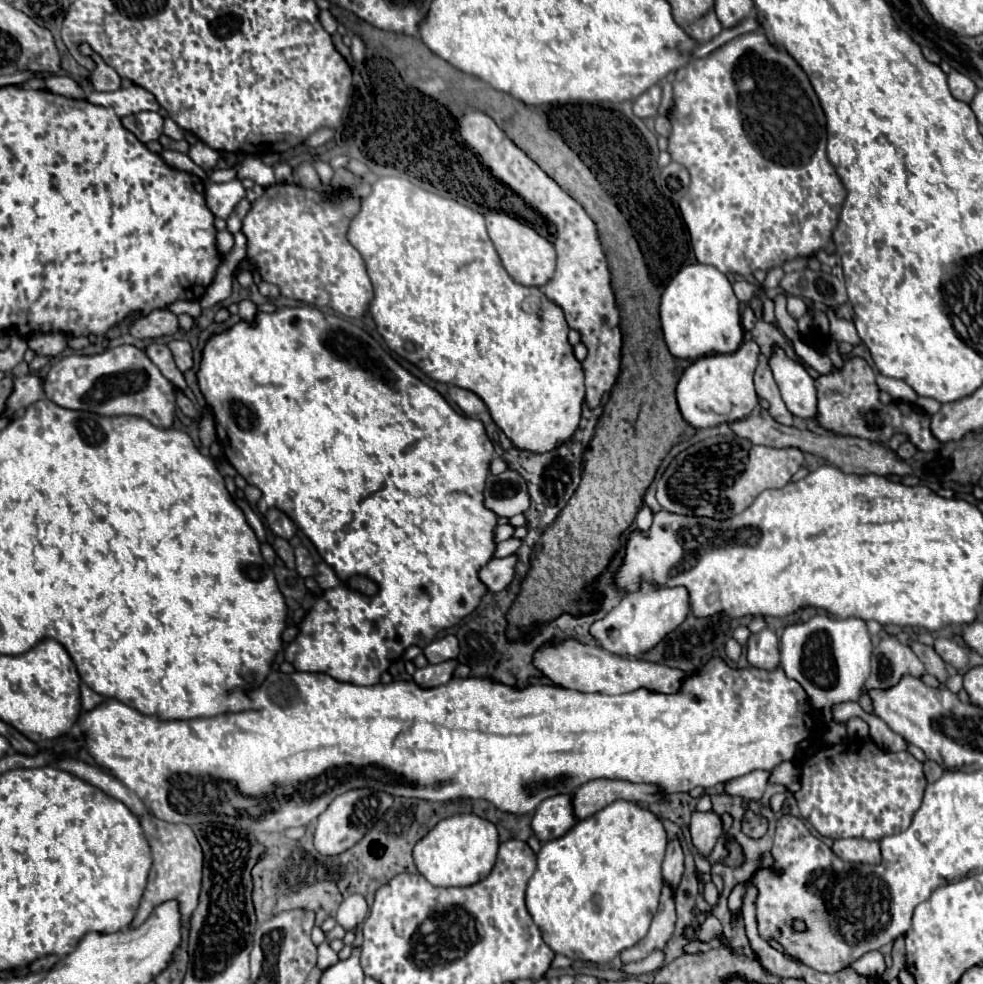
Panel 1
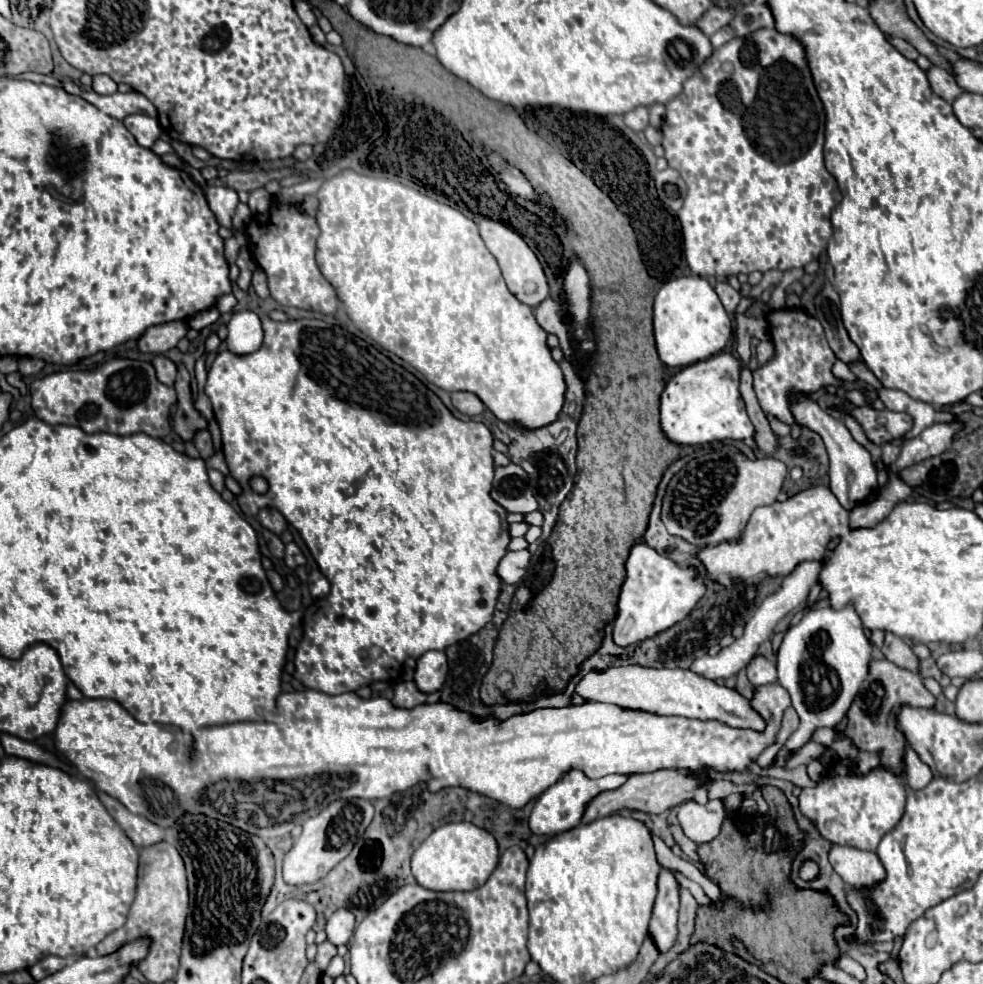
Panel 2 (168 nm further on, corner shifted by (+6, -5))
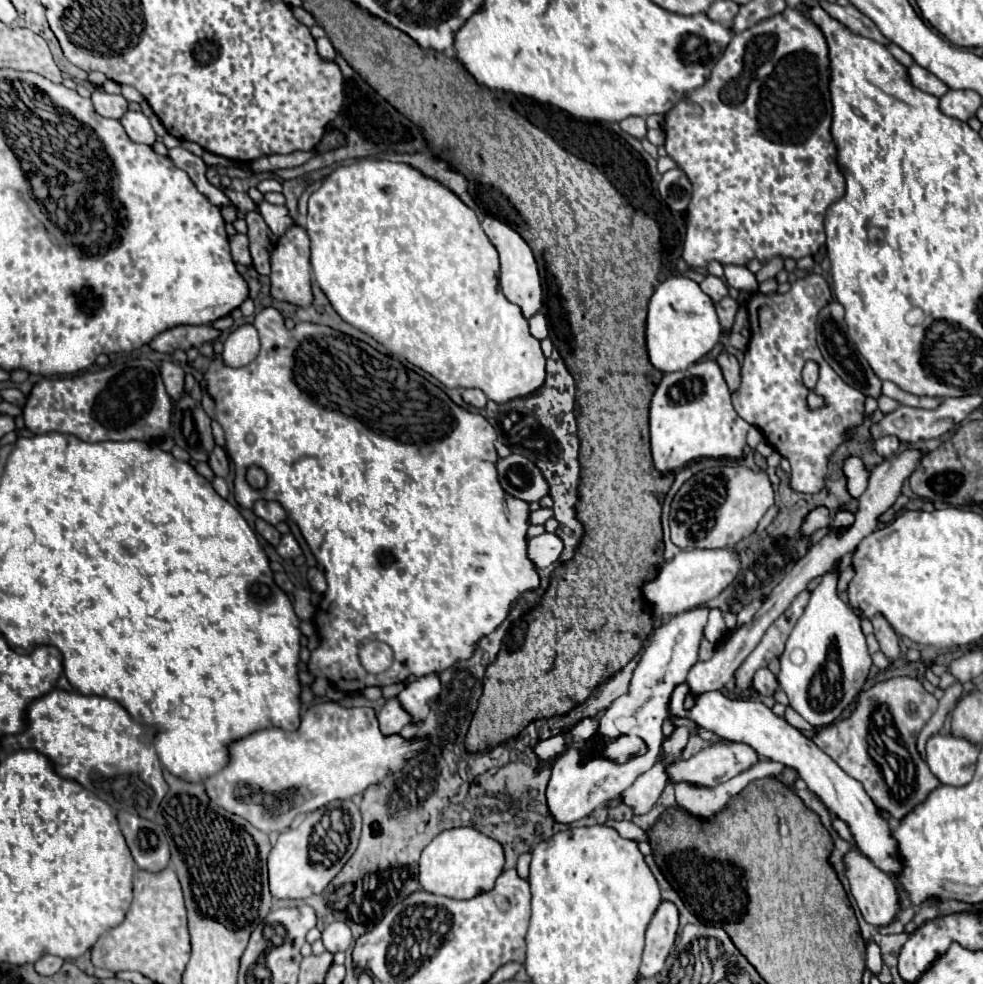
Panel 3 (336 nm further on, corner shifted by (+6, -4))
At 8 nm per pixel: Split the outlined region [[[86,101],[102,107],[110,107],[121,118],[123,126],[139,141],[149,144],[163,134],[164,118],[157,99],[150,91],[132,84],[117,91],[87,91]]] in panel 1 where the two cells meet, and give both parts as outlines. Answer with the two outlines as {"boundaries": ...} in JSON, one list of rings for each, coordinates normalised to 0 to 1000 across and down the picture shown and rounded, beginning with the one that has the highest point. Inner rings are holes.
{"boundaries":[[[[134,85],[119,92],[101,93],[93,90],[89,92],[87,103],[104,109],[112,109],[121,120],[141,116],[143,113],[164,114],[160,101],[153,92]]],[[[143,113],[141,116],[123,120],[125,128],[133,133],[141,143],[152,146],[166,136],[168,118],[164,114]]]]}

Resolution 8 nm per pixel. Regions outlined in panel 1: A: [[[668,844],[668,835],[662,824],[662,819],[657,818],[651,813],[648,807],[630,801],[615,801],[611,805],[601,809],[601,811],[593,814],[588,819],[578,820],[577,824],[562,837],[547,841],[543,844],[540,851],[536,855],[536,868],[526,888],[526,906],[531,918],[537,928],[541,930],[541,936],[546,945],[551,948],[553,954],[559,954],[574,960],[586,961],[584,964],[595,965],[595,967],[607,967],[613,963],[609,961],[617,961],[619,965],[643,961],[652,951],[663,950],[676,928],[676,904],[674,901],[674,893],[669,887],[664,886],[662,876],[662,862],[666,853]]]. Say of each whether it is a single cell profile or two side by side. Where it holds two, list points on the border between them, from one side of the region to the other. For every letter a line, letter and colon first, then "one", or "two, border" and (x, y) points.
A: two, border (664, 886), (648, 930), (633, 946), (625, 948), (618, 959)

